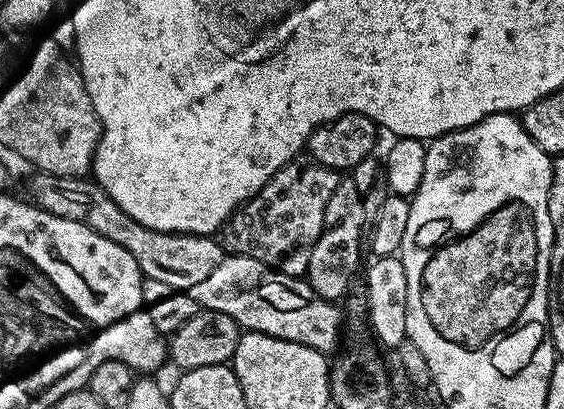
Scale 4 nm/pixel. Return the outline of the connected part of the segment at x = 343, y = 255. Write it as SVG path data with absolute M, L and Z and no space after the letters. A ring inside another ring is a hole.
M339 178L336 190L328 201L328 209L324 209L324 230L312 249L312 257L308 261L308 269L304 276L317 295L331 301L342 301L349 293L350 282L353 281L354 274L358 271L358 262L362 259L364 232L367 227L363 192L356 189L354 178Z

